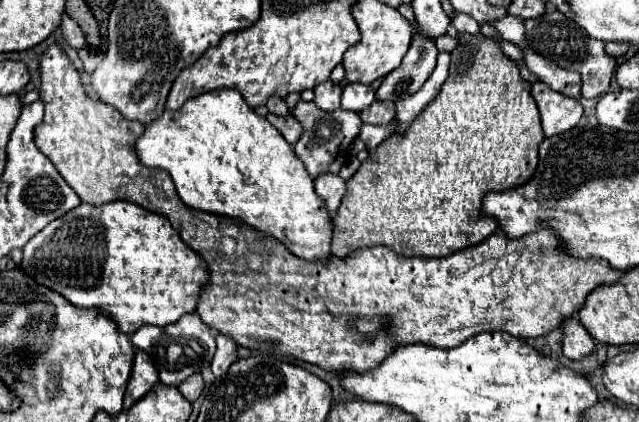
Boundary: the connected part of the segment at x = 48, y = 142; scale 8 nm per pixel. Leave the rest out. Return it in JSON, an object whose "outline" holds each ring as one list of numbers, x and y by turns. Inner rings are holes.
{"outline":[[53,44,49,46,49,50,45,52,45,56,41,58,41,90,39,90,39,96,45,104,45,118,43,122,37,126,35,130,35,140,37,140,37,146,41,148,41,152,45,152,45,156,49,156,49,160,53,160,53,164,57,166,57,170,61,172,61,176,65,178,65,182,77,192,77,196,87,202,87,204,93,204,93,206,99,206,99,204,107,204,107,202,113,202,113,200,129,200,129,202,135,202,135,204,141,204,143,208,149,208,151,212,157,212,165,218,169,218,171,226,179,232,181,240,191,248,195,250,207,264,209,268,209,282,205,284,205,290,201,292,199,296,199,302,197,302,197,314,201,316,201,320,205,320,205,324,209,324,213,330,217,330,219,334,225,334,229,336,237,346,243,346,243,348,249,348,249,350,263,350,263,352,269,352,269,354,281,354,281,356,295,356,299,360,305,360,305,362,311,362,311,364,317,364,321,366,323,370,331,370,331,372,341,372,341,368,355,368,357,372,359,370,367,370,367,368,375,368,379,364,379,360,383,360,391,348,399,346,399,344,409,344,409,342,423,342,423,344,429,344,429,346,437,346,437,348,449,348,449,346,459,346,461,342,465,342,467,338,471,338,473,334,479,334,479,332,487,332,487,330,503,330,503,332,509,332,517,338,537,338,537,336,545,336,549,334,551,330,559,328,561,322,569,316,573,316,579,306,585,302,587,294,593,292,597,286,603,286,607,282,615,284,623,272,621,270,615,270,611,268,605,260,599,260,599,258,587,258,587,260,581,260,581,258,575,258,571,254,567,254,561,246,561,238,557,236,557,232,553,228,549,228,547,224,541,224,541,228,537,232,531,232,531,234,525,234,521,238,509,238,505,236,503,230,497,230,493,232,487,240,475,244,475,246,469,246,469,248,463,248,447,258,405,258,401,254,395,254,393,250,385,248,385,246,373,246,371,250,365,248,365,250,357,250,355,254,351,254,349,258,341,260,341,258,333,258,329,262,305,262,297,256,293,256,283,244,279,244,277,240,273,238,267,238,259,232,255,232,253,228,249,228,247,224,241,224,241,220,233,220,233,218,225,218,225,216,217,216,217,214,209,214,209,212,201,212,201,210,193,210,193,208,187,208,181,198,177,196,175,192,175,184,171,180,171,176,165,172,165,170,159,170,159,168,147,168,139,162,137,154,135,154,135,140,145,132,145,126,141,122,131,122,131,120,125,120,115,108,109,108,109,104,101,104,99,100,93,100,85,94,83,90,83,84,81,84,81,78,79,78,79,72,71,66,69,58,65,56,65,52],[371,316,391,316,391,324,387,330,383,330,375,340,363,340,361,336,357,336,357,332,353,332,349,328,349,320,355,320,355,318,371,318]]}

